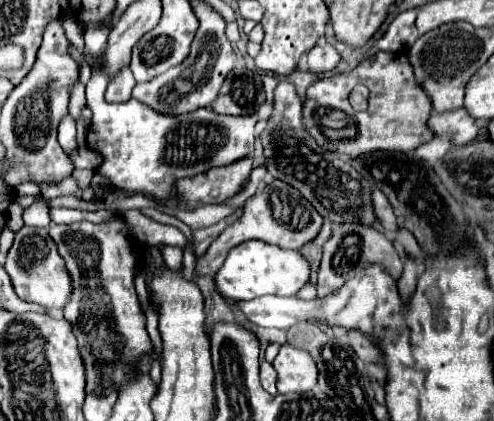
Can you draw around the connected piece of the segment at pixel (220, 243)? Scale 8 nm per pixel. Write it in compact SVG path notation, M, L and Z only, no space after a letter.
M276 179L270 185L266 185L258 195L248 199L244 203L244 213L238 221L234 221L230 227L226 227L220 237L210 245L208 253L198 259L196 271L200 275L216 275L216 271L222 267L226 255L230 253L232 247L250 241L250 239L260 239L260 241L270 241L274 245L282 245L284 249L294 249L298 251L304 243L312 241L322 225L320 213L300 195L298 189L290 187L288 183Z

